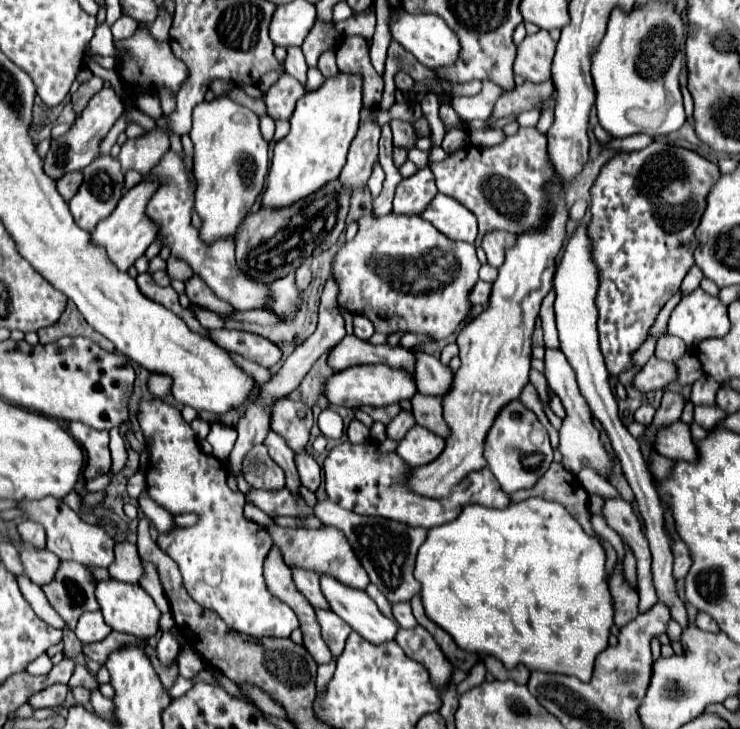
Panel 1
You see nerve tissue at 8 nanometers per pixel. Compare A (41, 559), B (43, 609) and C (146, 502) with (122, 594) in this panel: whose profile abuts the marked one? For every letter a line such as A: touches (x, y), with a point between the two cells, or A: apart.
A: apart
B: apart
C: apart

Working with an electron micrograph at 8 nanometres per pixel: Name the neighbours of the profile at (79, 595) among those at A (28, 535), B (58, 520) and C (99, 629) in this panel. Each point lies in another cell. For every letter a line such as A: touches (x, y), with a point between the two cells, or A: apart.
A: apart
B: touches (75, 561)
C: touches (86, 611)

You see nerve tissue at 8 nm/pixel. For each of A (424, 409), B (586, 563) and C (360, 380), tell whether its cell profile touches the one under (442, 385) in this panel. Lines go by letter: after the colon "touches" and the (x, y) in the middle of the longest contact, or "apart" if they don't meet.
A: touches (429, 395)
B: apart
C: touches (415, 383)

